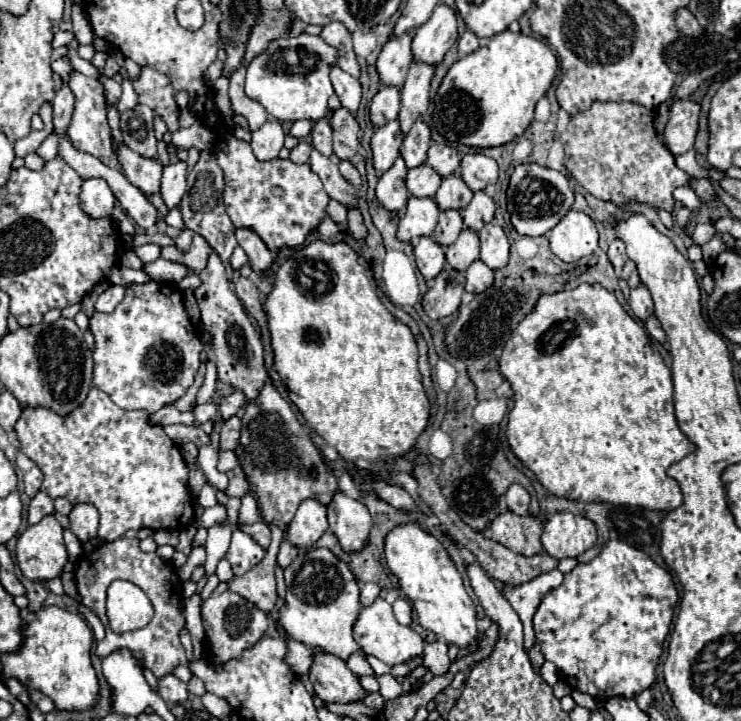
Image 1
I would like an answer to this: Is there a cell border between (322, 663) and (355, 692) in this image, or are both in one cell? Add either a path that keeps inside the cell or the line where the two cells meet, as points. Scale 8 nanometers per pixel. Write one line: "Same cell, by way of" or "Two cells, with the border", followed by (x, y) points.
Same cell, by way of (342, 672)

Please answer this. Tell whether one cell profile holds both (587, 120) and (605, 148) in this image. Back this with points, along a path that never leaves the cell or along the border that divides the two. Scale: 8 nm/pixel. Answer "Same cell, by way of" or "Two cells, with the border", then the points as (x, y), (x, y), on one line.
Same cell, by way of (596, 125)

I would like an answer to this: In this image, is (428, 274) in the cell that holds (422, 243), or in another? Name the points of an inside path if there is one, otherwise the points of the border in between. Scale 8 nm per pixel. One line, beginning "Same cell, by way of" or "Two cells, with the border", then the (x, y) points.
Same cell, by way of (429, 270)

